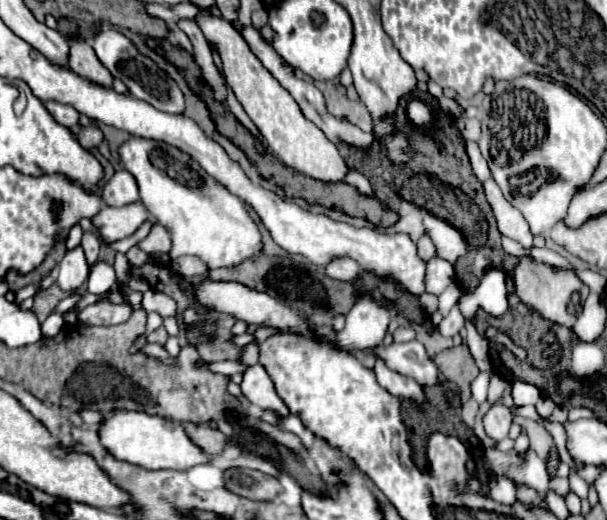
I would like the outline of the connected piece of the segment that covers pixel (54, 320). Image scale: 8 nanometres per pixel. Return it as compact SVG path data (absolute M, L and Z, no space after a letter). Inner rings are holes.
M49 315L47 321L43 323L43 337L55 337L61 329L65 327L65 319L63 315Z

